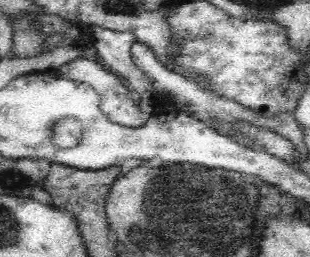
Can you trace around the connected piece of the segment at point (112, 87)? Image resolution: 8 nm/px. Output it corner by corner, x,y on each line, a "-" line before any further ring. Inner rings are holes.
83,56
76,58
60,68
51,71
58,78
72,80
74,82
88,83
100,97
100,108
112,122
132,129
140,129
144,126
149,115
142,113
142,109
138,106
137,98
129,86
123,84
116,74
108,71
96,58

